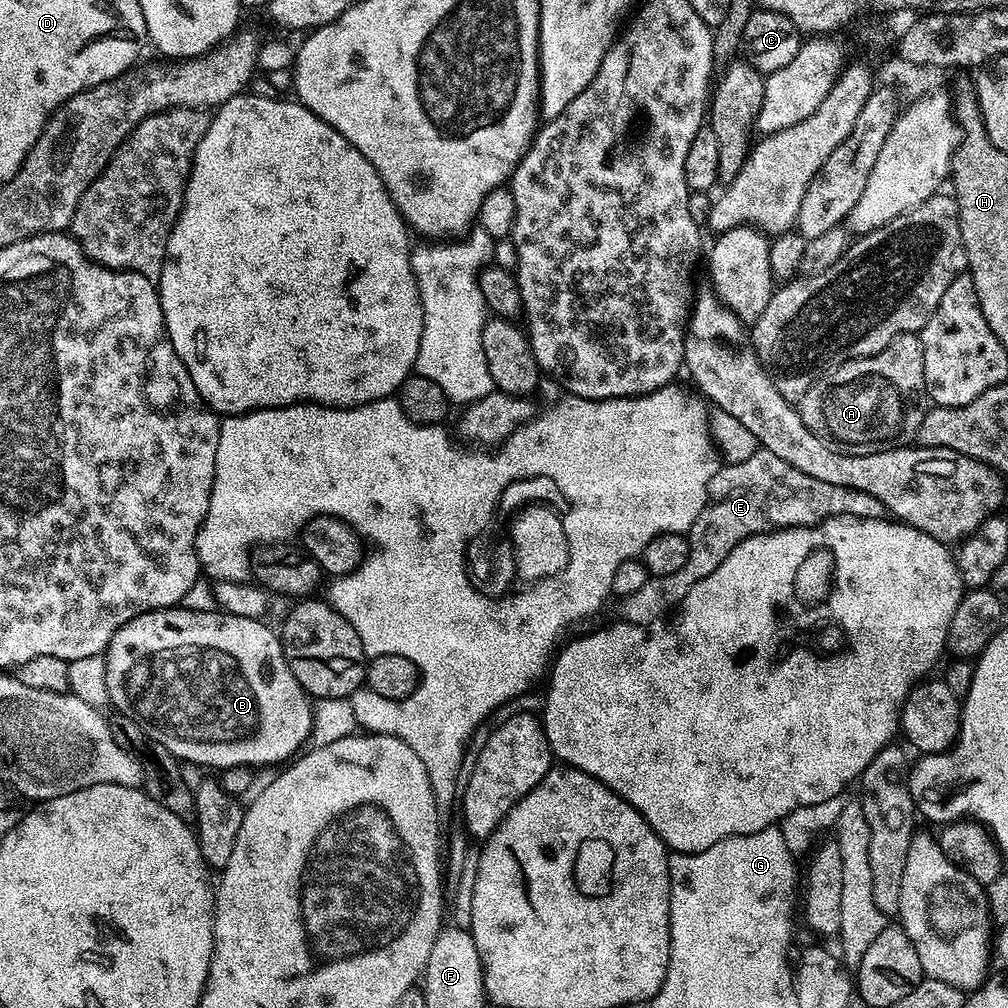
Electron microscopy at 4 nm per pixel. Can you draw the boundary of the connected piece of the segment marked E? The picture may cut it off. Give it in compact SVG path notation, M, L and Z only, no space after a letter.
M763 450L756 451L746 462L725 463L714 474L708 495L709 502L702 514L698 514L690 533L690 558L686 558L686 566L681 566L675 574L649 576L645 584L632 588L620 604L621 621L641 626L663 621L669 613L679 608L686 594L690 594L690 586L702 582L706 574L714 574L714 570L726 562L730 550L734 550L734 546L738 546L738 542L747 536L775 532L777 528L815 524L826 516L839 513L845 505L854 516L878 518L886 512L878 498L870 498L870 494L862 494L853 488L818 482L818 478L802 474L797 468L782 462L782 458Z

